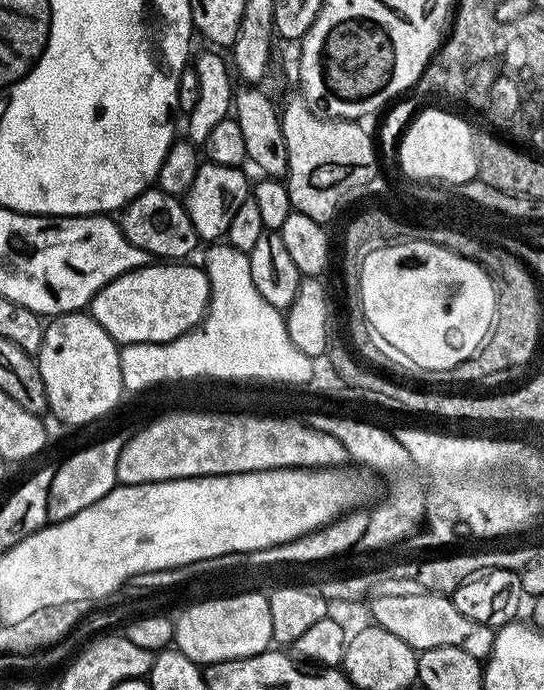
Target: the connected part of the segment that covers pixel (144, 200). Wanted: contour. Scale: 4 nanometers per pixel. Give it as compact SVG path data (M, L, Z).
M153 186L128 203L118 216L120 230L139 250L148 251L164 262L180 262L195 250L198 237L190 222L187 207L175 195Z

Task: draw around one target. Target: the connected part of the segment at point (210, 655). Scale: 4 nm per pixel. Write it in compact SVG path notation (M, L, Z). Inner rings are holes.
M263 591L261 593L244 592L241 596L224 596L221 600L204 600L201 604L190 605L180 617L178 615L175 617L174 644L182 654L186 654L186 658L190 658L195 664L201 666L243 656L256 656L272 644L270 606L267 595Z

